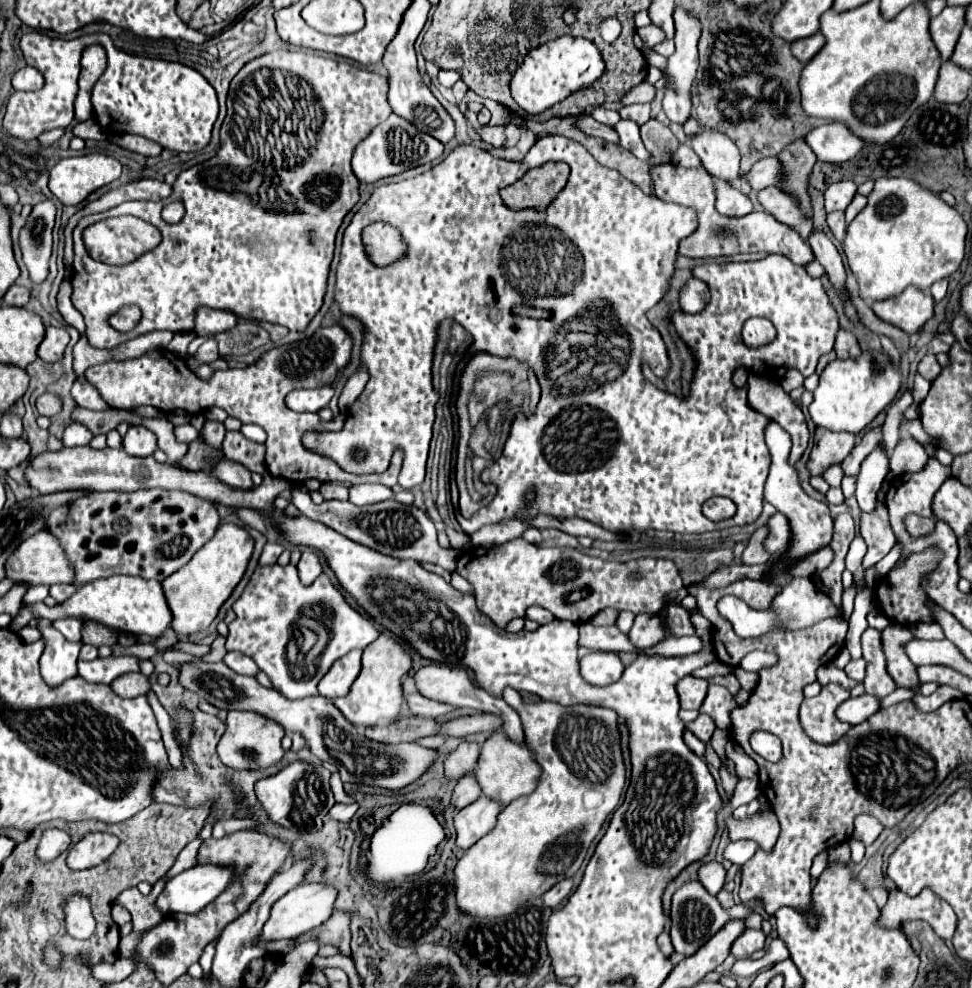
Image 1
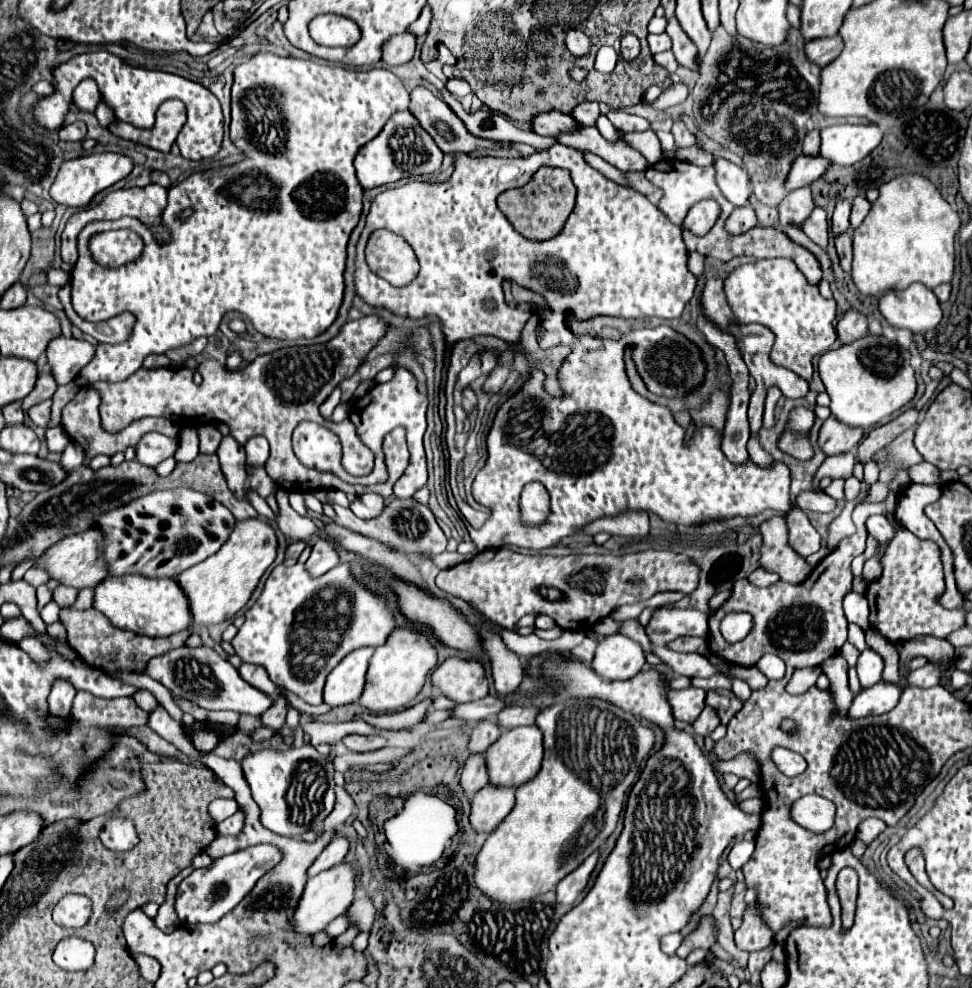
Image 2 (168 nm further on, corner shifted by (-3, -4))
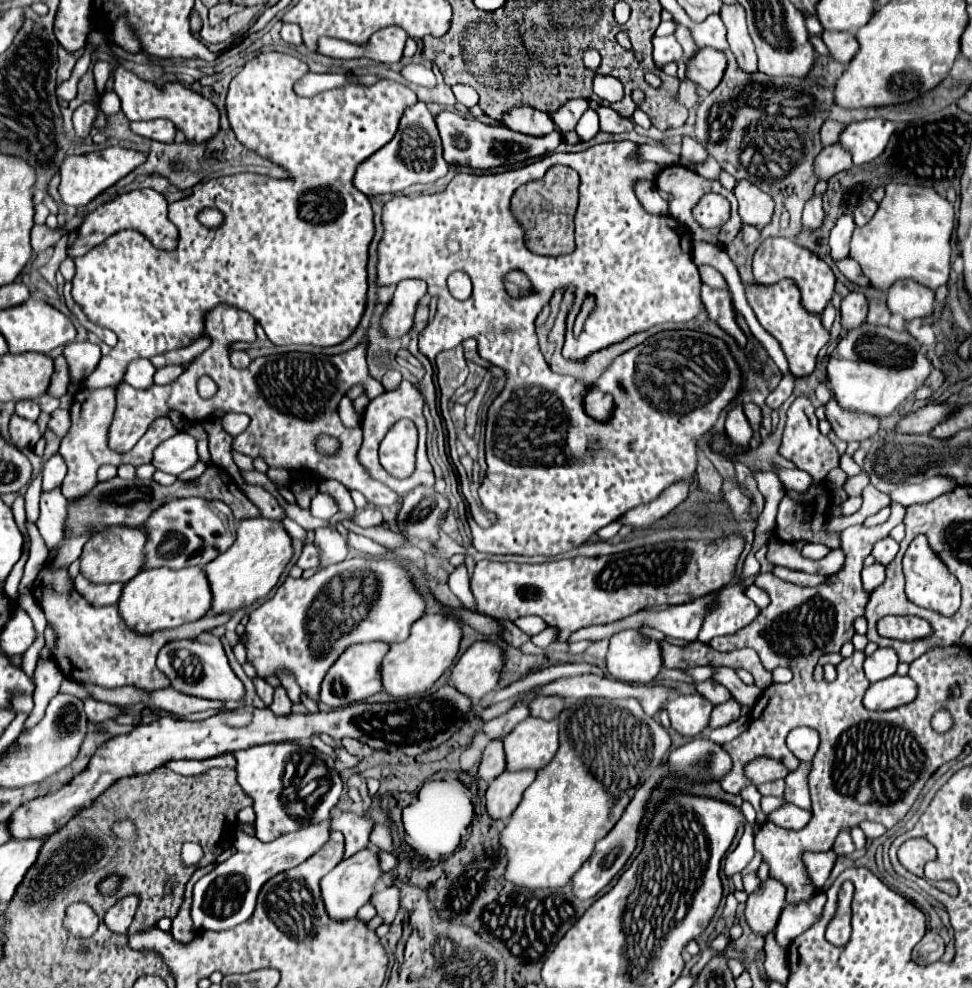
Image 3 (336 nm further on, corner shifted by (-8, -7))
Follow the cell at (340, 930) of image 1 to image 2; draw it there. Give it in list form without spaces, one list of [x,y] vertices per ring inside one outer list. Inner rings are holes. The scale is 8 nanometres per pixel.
[[[360,895],[358,899],[354,899],[352,907],[348,909],[348,915],[350,915],[352,925],[356,925],[360,931],[370,931],[374,919],[376,919],[372,899],[368,895]]]

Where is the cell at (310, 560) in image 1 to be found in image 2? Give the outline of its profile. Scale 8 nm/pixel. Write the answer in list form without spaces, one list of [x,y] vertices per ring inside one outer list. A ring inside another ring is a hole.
[[[316,537],[312,543],[312,553],[306,561],[306,571],[312,577],[318,577],[326,571],[330,571],[332,567],[336,567],[340,563],[338,559],[338,551],[336,551],[336,541],[330,537]]]

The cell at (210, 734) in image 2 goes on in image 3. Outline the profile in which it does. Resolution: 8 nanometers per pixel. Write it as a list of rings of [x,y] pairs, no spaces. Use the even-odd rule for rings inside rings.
[[[443,686],[437,692],[413,696],[407,700],[383,702],[383,704],[351,704],[347,708],[339,708],[333,712],[317,712],[317,714],[289,714],[289,716],[271,716],[269,708],[251,708],[239,706],[235,710],[223,710],[215,716],[209,716],[199,722],[175,720],[165,716],[153,724],[137,726],[127,736],[117,736],[105,742],[89,762],[89,768],[79,774],[67,788],[47,794],[43,798],[35,798],[19,806],[11,818],[7,820],[7,828],[11,838],[29,840],[29,838],[47,838],[57,832],[71,820],[83,806],[89,806],[103,790],[107,790],[115,780],[133,774],[151,772],[157,766],[163,766],[167,760],[205,760],[215,758],[225,752],[235,754],[237,750],[245,750],[259,744],[283,742],[283,740],[307,740],[311,734],[329,734],[335,740],[357,738],[375,750],[399,750],[407,756],[417,756],[429,748],[435,748],[449,740],[463,724],[465,714],[471,708],[471,700],[459,694],[453,686]]]

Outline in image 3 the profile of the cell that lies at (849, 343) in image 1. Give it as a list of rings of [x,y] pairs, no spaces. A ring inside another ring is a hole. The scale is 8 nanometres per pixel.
[[[851,292],[847,298],[841,300],[841,326],[845,330],[859,328],[867,320],[869,302],[863,294]]]

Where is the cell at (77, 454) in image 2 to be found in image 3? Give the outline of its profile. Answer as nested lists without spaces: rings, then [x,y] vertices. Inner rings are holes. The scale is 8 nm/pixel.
[[[61,486],[43,492],[39,506],[41,506],[41,514],[37,520],[37,528],[47,548],[53,548],[63,538],[63,522],[67,514],[67,500],[61,494]]]

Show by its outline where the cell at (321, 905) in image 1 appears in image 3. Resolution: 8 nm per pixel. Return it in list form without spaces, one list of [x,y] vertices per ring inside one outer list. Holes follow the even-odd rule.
[[[369,848],[353,854],[351,858],[341,860],[329,874],[325,874],[321,878],[321,896],[323,896],[327,916],[331,920],[335,920],[335,922],[355,918],[357,910],[363,904],[369,902],[369,898],[373,894],[373,886],[375,886],[379,876],[381,876],[381,870],[377,866],[377,854],[373,850],[369,850]]]

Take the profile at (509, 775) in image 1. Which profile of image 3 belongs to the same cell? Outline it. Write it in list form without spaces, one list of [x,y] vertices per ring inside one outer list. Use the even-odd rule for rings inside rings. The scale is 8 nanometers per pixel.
[[[527,718],[515,730],[503,738],[507,772],[541,770],[551,762],[557,752],[557,718],[541,720]]]

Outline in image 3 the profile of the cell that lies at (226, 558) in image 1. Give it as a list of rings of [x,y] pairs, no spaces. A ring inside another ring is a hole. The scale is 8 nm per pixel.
[[[265,518],[241,520],[237,524],[237,540],[233,542],[233,546],[203,568],[213,594],[211,612],[215,614],[235,612],[251,606],[259,598],[265,598],[277,584],[291,556],[293,556],[291,538],[277,520]]]

